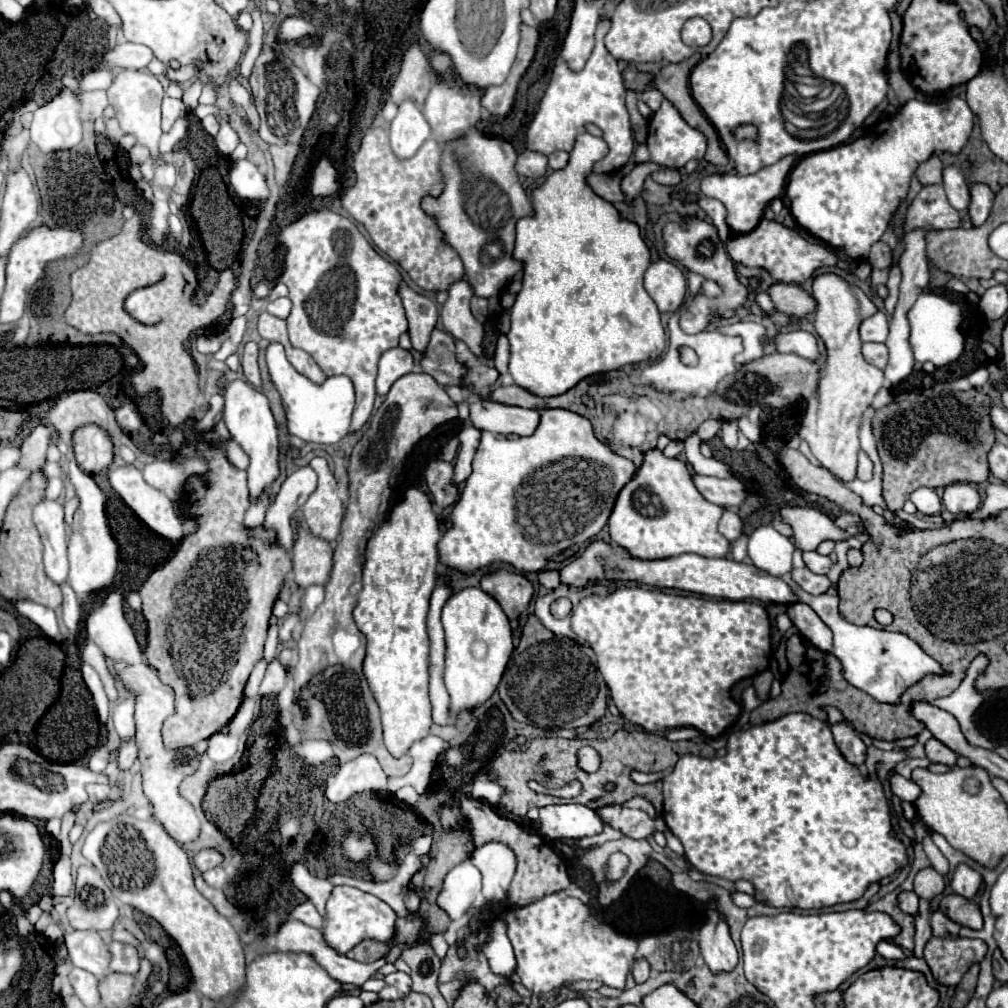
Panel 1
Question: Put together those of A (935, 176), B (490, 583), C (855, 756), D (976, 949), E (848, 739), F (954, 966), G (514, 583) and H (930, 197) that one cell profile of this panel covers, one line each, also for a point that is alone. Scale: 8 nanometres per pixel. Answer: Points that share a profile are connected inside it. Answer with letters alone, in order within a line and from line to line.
A
B G
C E
D F
H

